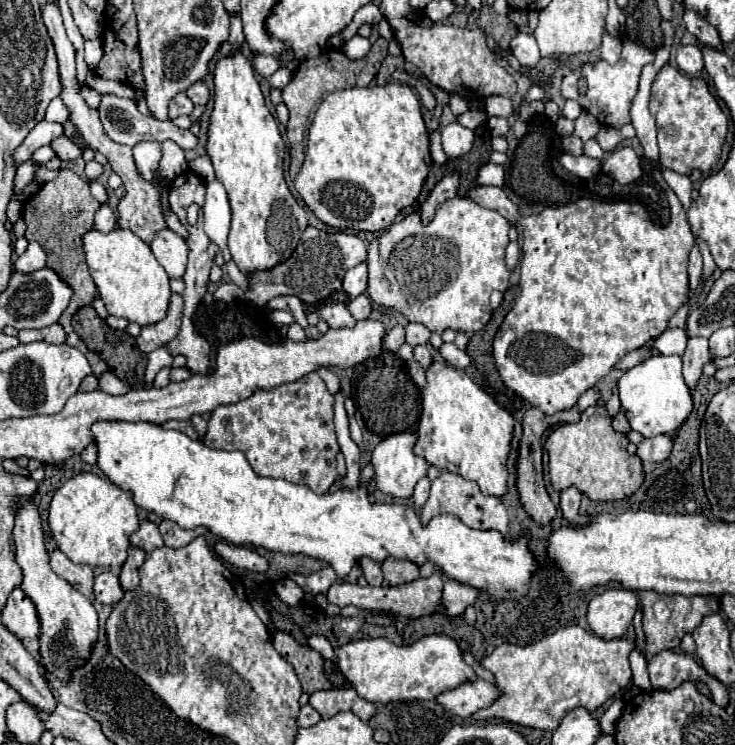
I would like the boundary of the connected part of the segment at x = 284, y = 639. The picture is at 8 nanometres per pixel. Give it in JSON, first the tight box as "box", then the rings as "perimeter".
{"box":[273,631,331,695],"perimeter":[[[283,631],[273,635],[273,645],[293,665],[305,693],[311,695],[321,689],[331,689],[331,683],[323,673],[323,657],[317,651],[299,645],[291,635]]]}

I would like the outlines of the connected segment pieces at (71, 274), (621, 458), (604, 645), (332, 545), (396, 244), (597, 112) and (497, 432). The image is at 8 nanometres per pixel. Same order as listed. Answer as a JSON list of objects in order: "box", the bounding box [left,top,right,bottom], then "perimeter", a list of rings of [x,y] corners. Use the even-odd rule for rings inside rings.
[{"box":[23,169,107,377],"perimeter":[[[59,169],[59,175],[53,181],[47,181],[41,185],[41,189],[27,199],[27,203],[23,205],[23,219],[27,223],[27,241],[39,241],[47,253],[47,267],[55,269],[55,273],[59,273],[59,277],[63,277],[75,291],[69,307],[65,309],[65,313],[61,315],[59,323],[65,327],[67,333],[67,345],[77,347],[89,361],[95,377],[99,377],[103,371],[107,371],[107,365],[99,359],[97,353],[89,351],[87,345],[79,339],[77,333],[73,333],[73,327],[69,323],[69,317],[73,317],[73,313],[85,305],[89,305],[89,301],[95,299],[95,283],[89,275],[87,263],[85,263],[85,251],[83,251],[83,241],[81,237],[93,229],[93,217],[97,213],[101,205],[95,201],[95,197],[89,191],[89,183],[83,181],[81,177],[77,177],[73,171],[69,169]]]},{"box":[545,405,643,501],"perimeter":[[[604,405],[587,408],[579,423],[559,425],[545,443],[549,453],[549,477],[555,491],[575,485],[593,501],[621,501],[633,495],[643,483],[643,465],[637,455],[627,453],[627,437],[611,427],[611,415]]]},{"box":[471,625,633,729],"perimeter":[[[569,625],[553,635],[543,637],[539,643],[519,647],[511,643],[499,645],[491,655],[481,659],[481,665],[495,675],[495,685],[503,691],[487,709],[479,709],[471,715],[473,721],[503,719],[509,723],[533,727],[533,729],[557,729],[563,715],[545,715],[547,709],[561,703],[565,711],[583,705],[595,711],[619,691],[631,683],[629,653],[633,643],[627,639],[599,639],[597,635]]]},{"box":[91,421,541,601],"perimeter":[[[111,421],[95,423],[91,431],[99,449],[97,465],[115,485],[133,495],[137,507],[153,511],[161,519],[175,521],[183,529],[195,529],[203,525],[217,537],[235,545],[265,547],[279,553],[303,553],[321,559],[329,563],[339,577],[347,577],[351,567],[357,565],[361,557],[369,557],[375,563],[383,563],[385,559],[407,559],[419,567],[431,561],[437,569],[443,571],[447,579],[455,579],[479,591],[487,591],[489,601],[511,601],[527,595],[531,577],[541,569],[539,561],[527,547],[527,531],[515,541],[509,541],[495,529],[471,529],[451,513],[439,513],[427,525],[423,525],[411,505],[371,503],[367,495],[367,487],[373,479],[371,463],[361,469],[359,485],[355,489],[341,487],[335,493],[317,495],[307,485],[295,485],[285,479],[259,477],[243,451],[209,449],[201,441],[189,439],[185,433],[167,431],[155,423]]]},{"box":[369,197,511,331],"perimeter":[[[463,197],[445,201],[433,221],[423,225],[417,213],[389,225],[369,245],[369,297],[403,313],[409,321],[423,323],[431,331],[481,331],[491,319],[489,295],[509,285],[505,247],[511,223],[497,211],[485,209]]]},{"box":[561,39,655,129],"perimeter":[[[623,39],[623,53],[617,65],[609,65],[605,61],[597,61],[597,63],[587,63],[581,69],[571,71],[563,83],[561,83],[561,95],[565,99],[573,99],[577,101],[585,111],[589,111],[591,115],[595,115],[605,127],[615,127],[621,129],[623,125],[631,123],[629,119],[629,109],[631,109],[631,101],[637,95],[637,87],[639,87],[639,77],[641,77],[641,69],[651,63],[655,57],[655,53],[651,49],[647,49],[645,45],[639,45],[631,39]],[[585,77],[587,79],[587,93],[581,95],[577,91],[577,79]]]},{"box":[415,363,513,495],"perimeter":[[[431,363],[423,389],[423,409],[415,453],[431,465],[475,481],[485,495],[507,493],[507,457],[513,439],[513,417],[501,409],[465,371],[447,363]]]}]

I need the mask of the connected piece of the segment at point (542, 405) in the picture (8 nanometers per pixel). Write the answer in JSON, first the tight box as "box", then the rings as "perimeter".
{"box":[493,171,695,415],"perimeter":[[[655,171],[649,177],[663,189],[671,205],[673,223],[667,227],[653,225],[641,203],[579,199],[567,205],[545,207],[541,213],[531,215],[527,229],[523,229],[521,293],[493,339],[493,357],[503,383],[547,415],[569,411],[619,359],[643,347],[649,339],[659,337],[675,311],[687,301],[687,259],[695,237],[687,225],[685,209],[661,173]]]}

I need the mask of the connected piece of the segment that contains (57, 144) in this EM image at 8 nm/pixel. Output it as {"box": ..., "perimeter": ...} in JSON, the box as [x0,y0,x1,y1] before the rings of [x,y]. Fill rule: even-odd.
{"box":[51,135,81,161],"perimeter":[[[61,135],[61,137],[53,139],[51,141],[51,149],[55,151],[55,155],[61,161],[71,161],[71,159],[77,159],[81,155],[81,149],[67,135]]]}

